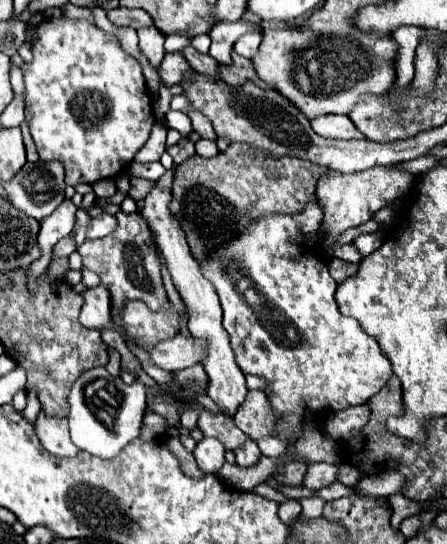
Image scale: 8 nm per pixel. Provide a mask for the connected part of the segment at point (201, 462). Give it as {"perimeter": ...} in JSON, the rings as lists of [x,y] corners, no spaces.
{"perimeter":[[[203,438],[195,446],[193,456],[195,456],[201,472],[217,474],[225,464],[225,446],[217,438]]]}

